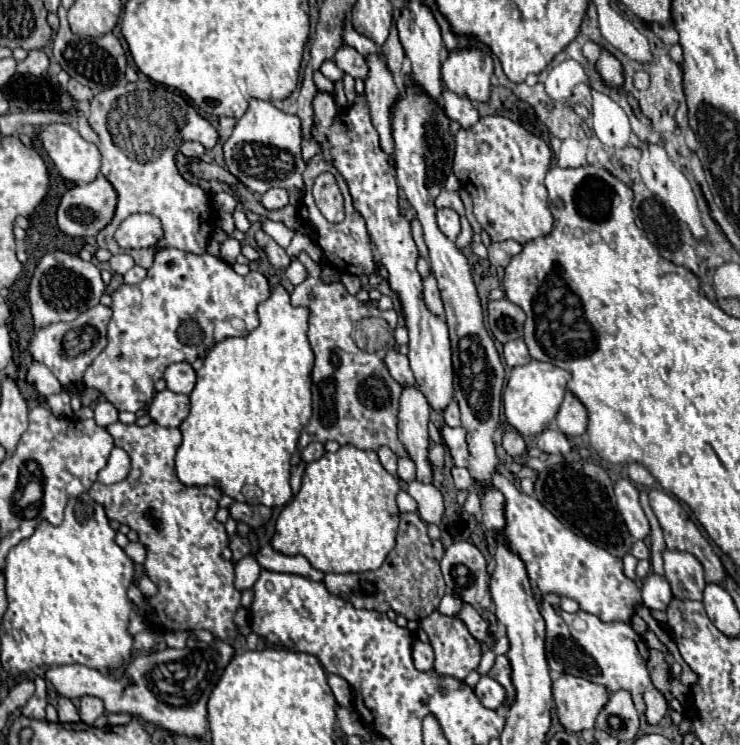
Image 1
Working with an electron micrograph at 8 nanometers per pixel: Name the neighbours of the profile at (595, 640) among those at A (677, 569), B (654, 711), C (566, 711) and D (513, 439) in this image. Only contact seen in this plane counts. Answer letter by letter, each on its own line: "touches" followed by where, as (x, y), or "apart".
A: apart
B: touches (644, 699)
C: touches (585, 679)
D: apart

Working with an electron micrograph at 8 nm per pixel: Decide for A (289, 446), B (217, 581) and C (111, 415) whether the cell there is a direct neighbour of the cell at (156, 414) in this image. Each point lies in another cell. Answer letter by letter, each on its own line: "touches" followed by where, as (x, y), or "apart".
A: touches (189, 410)
B: touches (164, 425)
C: apart

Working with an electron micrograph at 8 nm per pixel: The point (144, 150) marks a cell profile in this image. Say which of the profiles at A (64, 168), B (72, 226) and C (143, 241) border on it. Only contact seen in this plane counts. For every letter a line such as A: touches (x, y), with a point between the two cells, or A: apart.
A: touches (100, 157)
B: touches (115, 204)
C: touches (140, 247)

